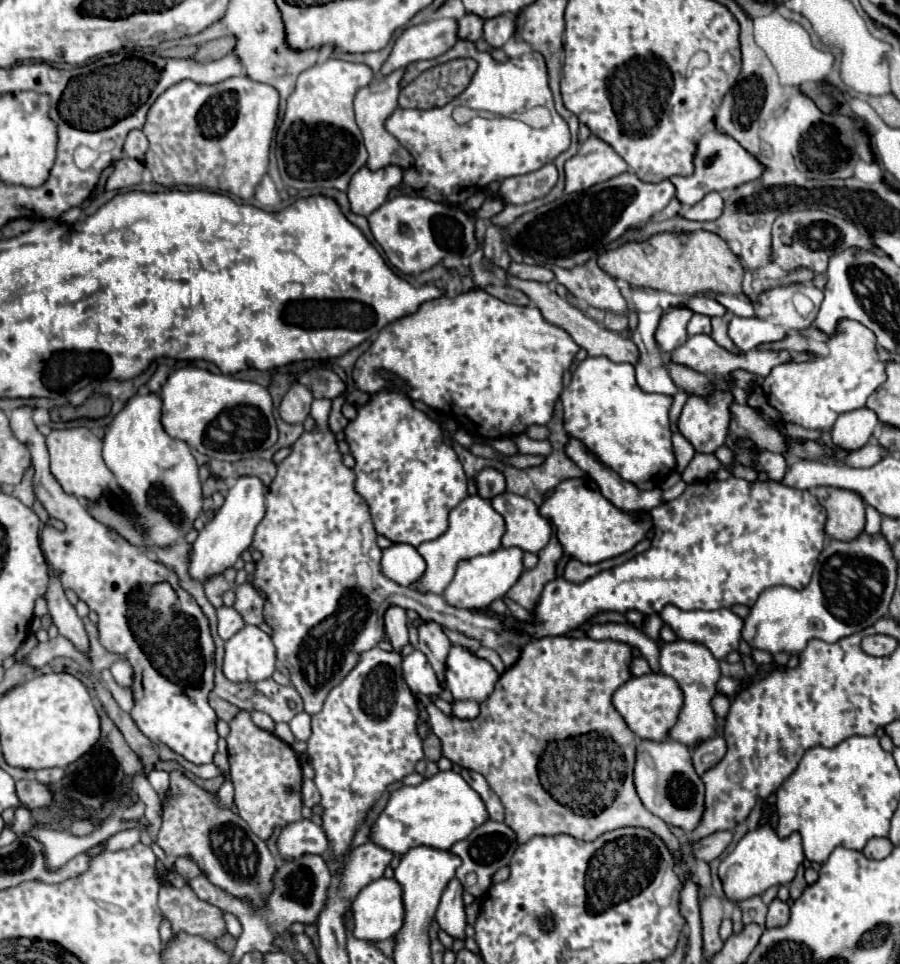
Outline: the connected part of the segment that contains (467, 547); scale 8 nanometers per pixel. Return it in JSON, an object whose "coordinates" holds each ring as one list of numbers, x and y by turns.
{"coordinates":[[479,494,467,496,465,500,459,502,459,506,455,506,451,510,447,532,441,534,437,540,423,542,417,548,419,554,427,562,427,570,423,574,423,580,415,582,413,588,419,588,421,592,441,594,449,586,449,582,453,580,457,564,461,560,469,560,469,558,475,558,475,556,481,556,481,554,489,554,495,548,499,548,503,532,505,532,505,520,499,512,495,512,495,508,491,506,491,500,481,498]]}

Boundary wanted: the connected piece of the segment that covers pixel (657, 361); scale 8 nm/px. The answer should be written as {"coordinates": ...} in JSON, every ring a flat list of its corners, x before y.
{"coordinates":[[661,308,653,312,639,312,639,324,631,338,639,348,639,360,635,364,637,384,645,392,659,392,673,396,679,388,673,384,669,370,665,368,667,358,663,356,655,340,655,330,659,326,659,320,661,320]]}

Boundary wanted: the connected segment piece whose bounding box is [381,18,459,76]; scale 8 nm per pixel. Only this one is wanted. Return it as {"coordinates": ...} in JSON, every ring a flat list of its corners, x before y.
{"coordinates":[[443,18,443,20,431,20,419,26,407,28,395,42,391,56,381,68,381,74,387,76,397,68,405,68,411,62,417,60,431,60,441,56,443,52,451,50,457,36,457,20]]}

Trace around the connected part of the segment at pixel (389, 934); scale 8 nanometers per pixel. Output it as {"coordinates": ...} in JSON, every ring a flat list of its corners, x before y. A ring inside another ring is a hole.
{"coordinates":[[379,878,379,880,367,884,353,900,353,922,355,922,353,934,361,940,379,942,379,940,393,938,403,928,403,920,405,920,403,890,397,880]]}

